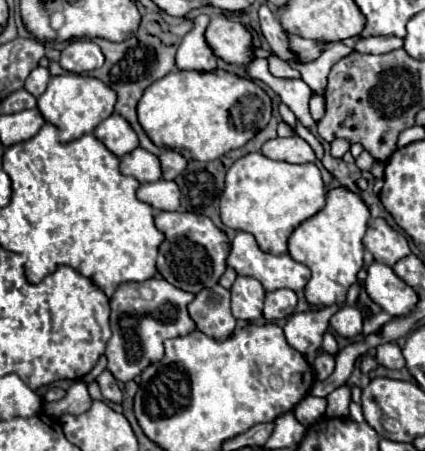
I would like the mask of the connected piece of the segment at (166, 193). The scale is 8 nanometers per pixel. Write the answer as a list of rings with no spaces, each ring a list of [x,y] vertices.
[[[157,180],[149,184],[141,184],[137,190],[137,198],[155,210],[177,210],[179,208],[179,188],[175,182]]]

